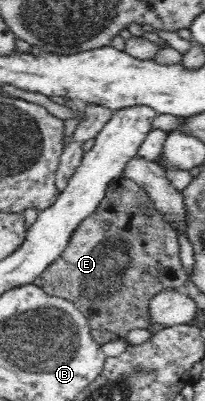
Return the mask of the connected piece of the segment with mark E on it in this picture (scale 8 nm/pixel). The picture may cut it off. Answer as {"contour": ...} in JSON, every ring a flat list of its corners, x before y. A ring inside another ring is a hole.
{"contour":[[126,178,120,180,120,188,122,188,122,199,116,204,114,179,112,179,112,186,108,187,108,192,106,191,99,207,76,228,58,262,50,264,40,275,40,287,47,294,78,304,88,319,91,335,100,345,125,339,131,330,148,326,146,307,149,306,149,301,164,290,183,290,187,281,187,273,180,259,180,245,175,228,154,208,152,214,148,214,153,224,152,228,142,230,138,215,131,213,136,211,137,206,128,207,131,202,128,190,136,188,134,193,138,193,138,188]]}

